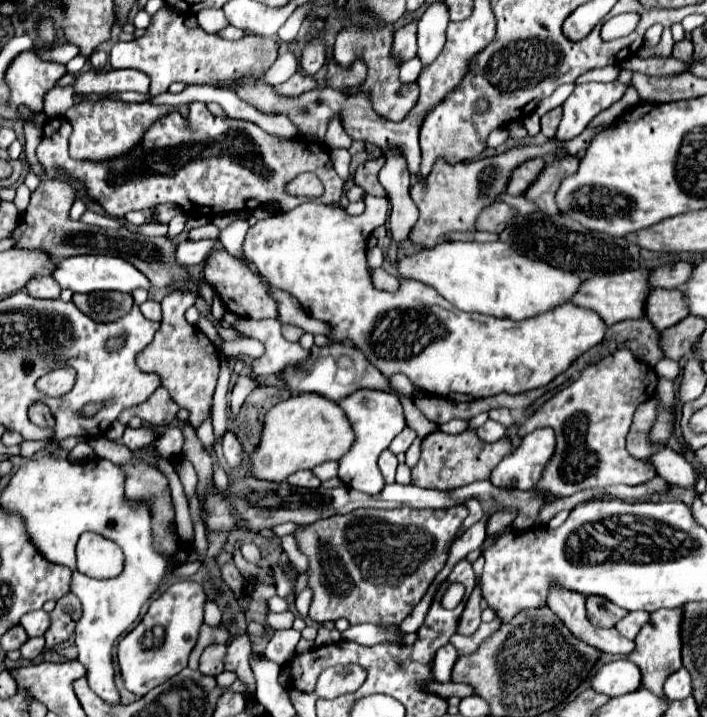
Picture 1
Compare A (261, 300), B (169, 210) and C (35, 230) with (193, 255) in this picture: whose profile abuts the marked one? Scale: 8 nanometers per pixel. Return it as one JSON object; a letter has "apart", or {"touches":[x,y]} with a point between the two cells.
{"A":{"touches":[210,252]},"B":"apart","C":{"touches":[176,252]}}

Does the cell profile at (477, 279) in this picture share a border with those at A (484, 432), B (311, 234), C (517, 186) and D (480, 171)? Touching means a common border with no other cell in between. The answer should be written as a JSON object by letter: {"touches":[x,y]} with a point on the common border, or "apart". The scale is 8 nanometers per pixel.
{"A":"apart","B":{"touches":[510,318]},"C":"apart","D":{"touches":[434,246]}}

